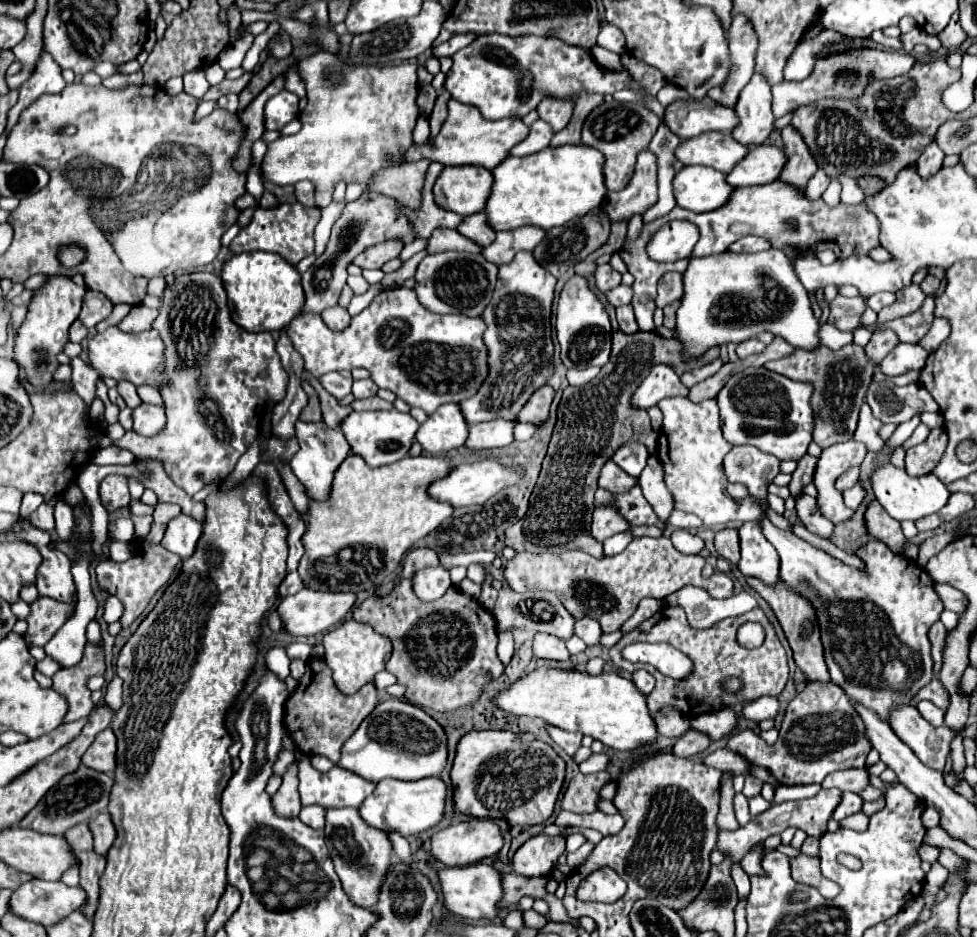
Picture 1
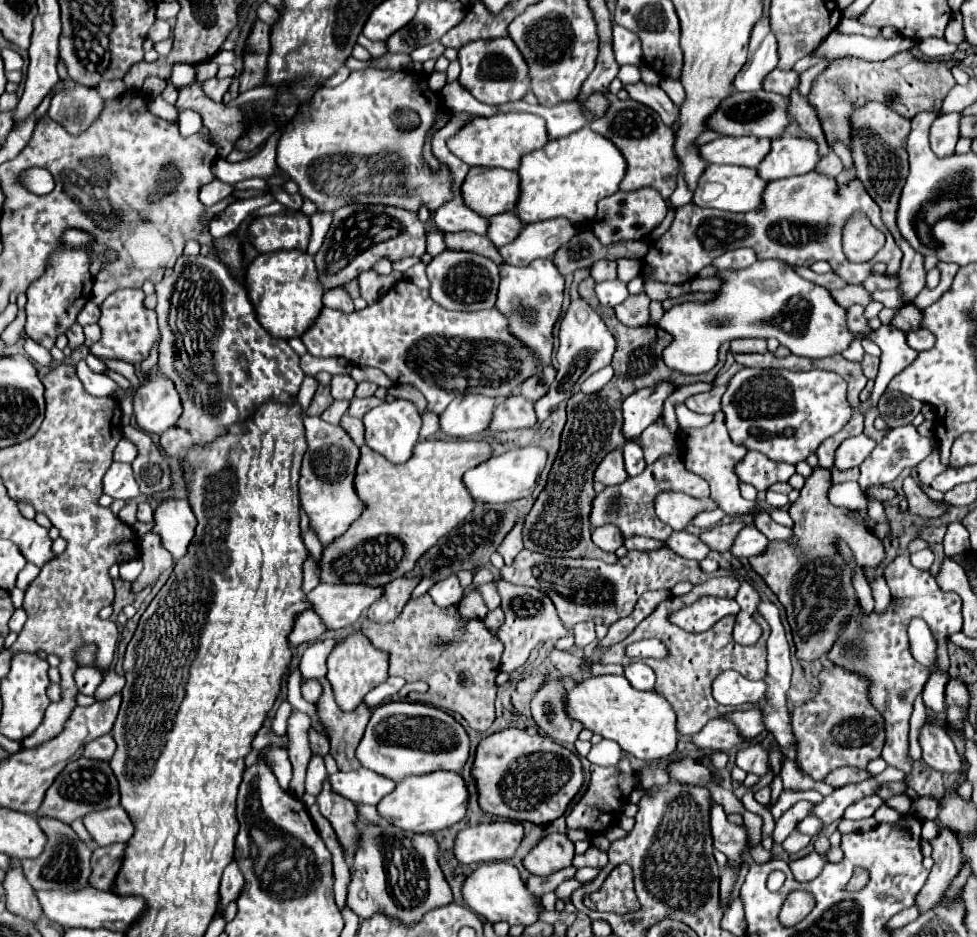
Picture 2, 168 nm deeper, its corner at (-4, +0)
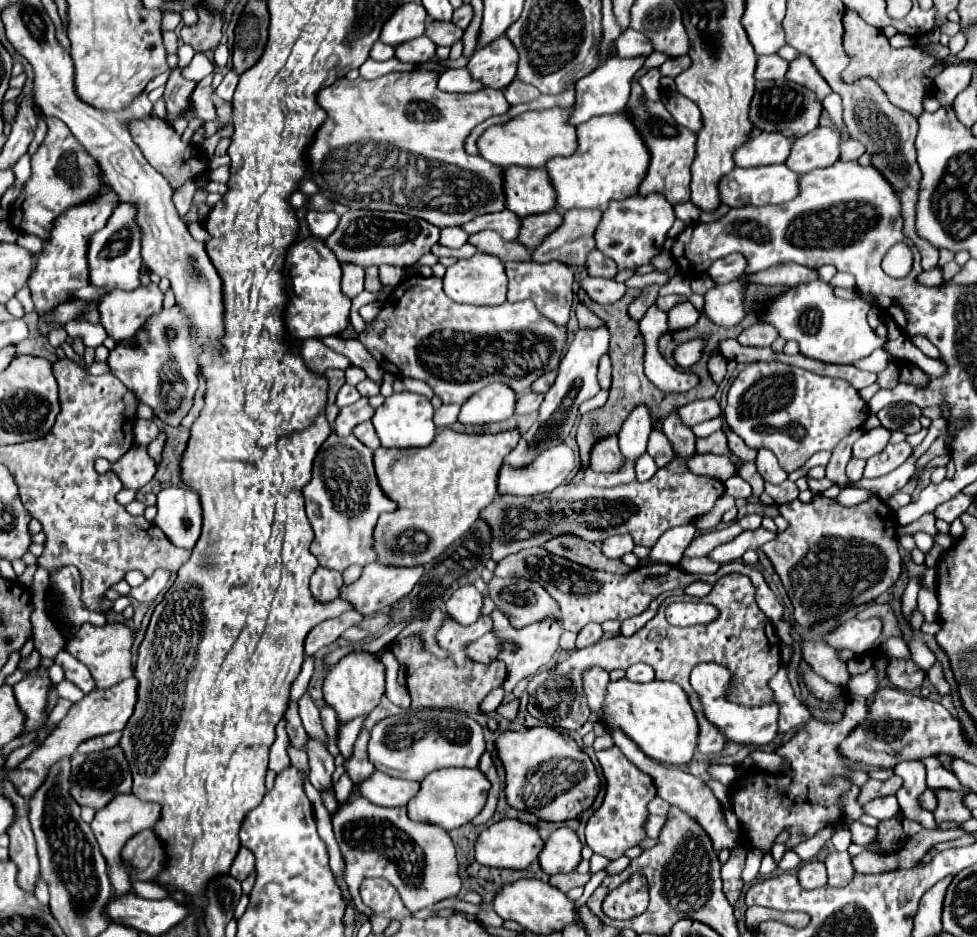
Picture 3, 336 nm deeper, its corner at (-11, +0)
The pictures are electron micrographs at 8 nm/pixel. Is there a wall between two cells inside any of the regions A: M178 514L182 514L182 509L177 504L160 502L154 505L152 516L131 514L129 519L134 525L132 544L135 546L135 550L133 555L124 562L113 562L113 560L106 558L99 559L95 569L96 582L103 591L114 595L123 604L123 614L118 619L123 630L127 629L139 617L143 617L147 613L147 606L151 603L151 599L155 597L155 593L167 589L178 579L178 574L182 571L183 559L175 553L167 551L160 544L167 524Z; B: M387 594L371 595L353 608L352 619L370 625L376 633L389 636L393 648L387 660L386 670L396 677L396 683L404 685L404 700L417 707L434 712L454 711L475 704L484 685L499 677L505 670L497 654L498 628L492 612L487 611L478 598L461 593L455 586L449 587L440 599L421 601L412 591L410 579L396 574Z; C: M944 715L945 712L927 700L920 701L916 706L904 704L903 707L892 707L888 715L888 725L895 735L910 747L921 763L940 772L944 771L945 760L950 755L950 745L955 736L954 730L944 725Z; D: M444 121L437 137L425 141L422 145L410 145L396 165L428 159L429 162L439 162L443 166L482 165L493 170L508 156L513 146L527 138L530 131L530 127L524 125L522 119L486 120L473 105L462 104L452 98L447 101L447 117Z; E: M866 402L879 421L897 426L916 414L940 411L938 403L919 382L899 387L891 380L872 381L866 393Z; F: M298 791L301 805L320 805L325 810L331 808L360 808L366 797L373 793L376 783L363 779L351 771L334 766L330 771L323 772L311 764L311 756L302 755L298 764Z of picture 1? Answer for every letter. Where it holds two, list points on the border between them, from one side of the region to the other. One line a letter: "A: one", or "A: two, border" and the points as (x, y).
A: two, border (152, 516), (145, 539), (159, 544)
B: one
C: two, border (916, 706), (915, 708), (918, 712), (933, 725), (943, 725)
D: one
E: one
F: one

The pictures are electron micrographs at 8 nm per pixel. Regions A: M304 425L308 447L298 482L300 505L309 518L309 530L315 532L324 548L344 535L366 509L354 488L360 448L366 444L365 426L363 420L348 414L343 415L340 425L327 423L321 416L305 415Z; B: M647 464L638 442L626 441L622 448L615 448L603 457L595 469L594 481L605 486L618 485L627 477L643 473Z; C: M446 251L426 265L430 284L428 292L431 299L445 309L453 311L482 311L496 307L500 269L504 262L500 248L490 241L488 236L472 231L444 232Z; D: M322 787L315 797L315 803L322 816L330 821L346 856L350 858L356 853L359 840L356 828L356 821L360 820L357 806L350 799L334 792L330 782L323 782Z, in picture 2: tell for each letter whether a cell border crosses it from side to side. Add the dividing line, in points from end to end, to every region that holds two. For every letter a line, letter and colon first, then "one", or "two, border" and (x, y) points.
A: two, border (339, 426), (350, 437), (360, 447)
B: two, border (622, 448), (624, 468), (630, 475)
C: two, border (446, 248), (476, 252), (487, 256), (497, 265)
D: one

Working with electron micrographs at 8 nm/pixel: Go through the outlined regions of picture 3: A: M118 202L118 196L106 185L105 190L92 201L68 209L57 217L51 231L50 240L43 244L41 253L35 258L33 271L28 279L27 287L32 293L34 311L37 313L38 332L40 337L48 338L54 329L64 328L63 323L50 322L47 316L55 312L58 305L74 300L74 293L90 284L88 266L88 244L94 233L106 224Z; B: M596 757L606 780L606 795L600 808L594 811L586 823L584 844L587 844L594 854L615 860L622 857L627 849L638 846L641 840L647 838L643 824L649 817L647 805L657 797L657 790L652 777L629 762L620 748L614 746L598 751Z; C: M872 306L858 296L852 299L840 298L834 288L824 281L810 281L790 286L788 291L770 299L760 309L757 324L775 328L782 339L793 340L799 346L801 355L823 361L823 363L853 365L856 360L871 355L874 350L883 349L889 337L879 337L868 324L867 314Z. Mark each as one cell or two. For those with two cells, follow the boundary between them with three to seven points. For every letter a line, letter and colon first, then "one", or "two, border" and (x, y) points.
A: one
B: one
C: one

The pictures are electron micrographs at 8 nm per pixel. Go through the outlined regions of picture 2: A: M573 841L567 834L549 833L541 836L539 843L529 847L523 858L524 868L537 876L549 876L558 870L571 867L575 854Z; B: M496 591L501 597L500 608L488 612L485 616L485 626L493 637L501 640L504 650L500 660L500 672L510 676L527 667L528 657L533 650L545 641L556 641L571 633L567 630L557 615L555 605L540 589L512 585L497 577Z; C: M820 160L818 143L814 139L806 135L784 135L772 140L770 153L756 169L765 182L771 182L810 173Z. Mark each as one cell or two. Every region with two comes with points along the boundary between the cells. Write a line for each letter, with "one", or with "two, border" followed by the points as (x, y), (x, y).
A: one
B: two, border (499, 608), (503, 613), (503, 621), (497, 630), (498, 637)
C: one

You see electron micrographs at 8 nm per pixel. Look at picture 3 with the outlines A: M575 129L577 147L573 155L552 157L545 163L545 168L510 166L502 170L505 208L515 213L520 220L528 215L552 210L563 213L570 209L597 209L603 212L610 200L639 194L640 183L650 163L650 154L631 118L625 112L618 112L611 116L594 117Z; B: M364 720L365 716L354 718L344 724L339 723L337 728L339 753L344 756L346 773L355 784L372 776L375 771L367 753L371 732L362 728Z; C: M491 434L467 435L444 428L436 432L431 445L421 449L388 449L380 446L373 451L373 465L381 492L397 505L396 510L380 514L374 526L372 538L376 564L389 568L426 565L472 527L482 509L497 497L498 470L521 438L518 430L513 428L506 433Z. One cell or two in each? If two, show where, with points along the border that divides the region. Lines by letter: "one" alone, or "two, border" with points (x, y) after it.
A: two, border (545, 167), (554, 193), (555, 209)
B: two, border (362, 728), (357, 734), (350, 755), (346, 760)
C: one

